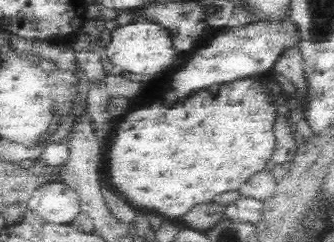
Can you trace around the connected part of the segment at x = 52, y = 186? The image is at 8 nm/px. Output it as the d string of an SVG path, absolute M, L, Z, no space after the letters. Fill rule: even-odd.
M63 181L41 184L23 207L54 224L74 224L81 219L77 192Z

